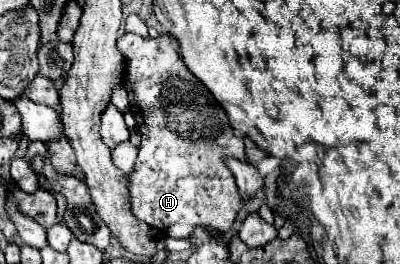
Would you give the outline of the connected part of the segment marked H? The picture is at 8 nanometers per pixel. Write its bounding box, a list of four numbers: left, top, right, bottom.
[118,33,248,239]

